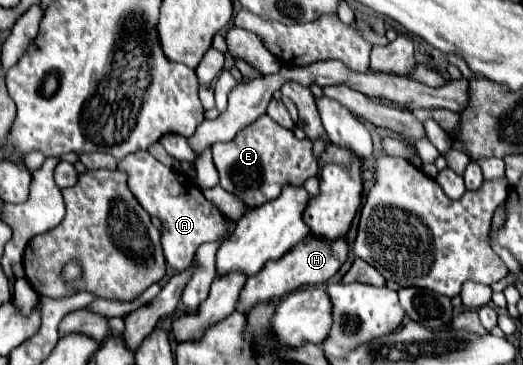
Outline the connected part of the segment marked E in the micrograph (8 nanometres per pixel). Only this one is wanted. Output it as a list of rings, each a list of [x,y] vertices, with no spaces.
[[[259,117],[249,127],[245,127],[233,141],[213,145],[213,161],[219,171],[219,185],[245,197],[249,205],[257,207],[271,199],[277,199],[287,185],[301,187],[305,179],[317,175],[319,167],[311,151],[309,139],[297,139],[293,131],[277,125],[271,117]]]

